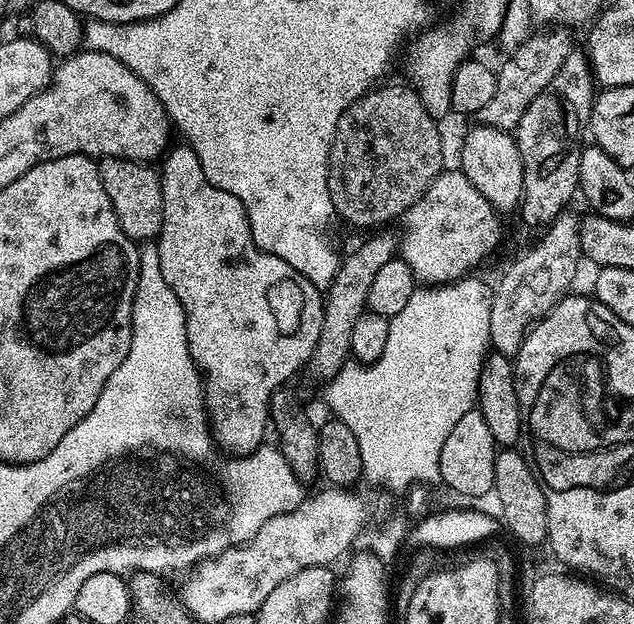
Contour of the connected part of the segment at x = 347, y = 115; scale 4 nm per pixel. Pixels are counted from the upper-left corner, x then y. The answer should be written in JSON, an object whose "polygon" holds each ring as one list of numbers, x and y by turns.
{"polygon":[[408,83,405,84,374,87,355,102,351,102,351,106,343,110,335,126,335,138,331,142,329,155,329,193,334,213,357,228,377,230,382,226,389,226,393,219,396,221,404,217,406,210,419,202,433,179,443,171,438,121,422,102,420,91]]}

